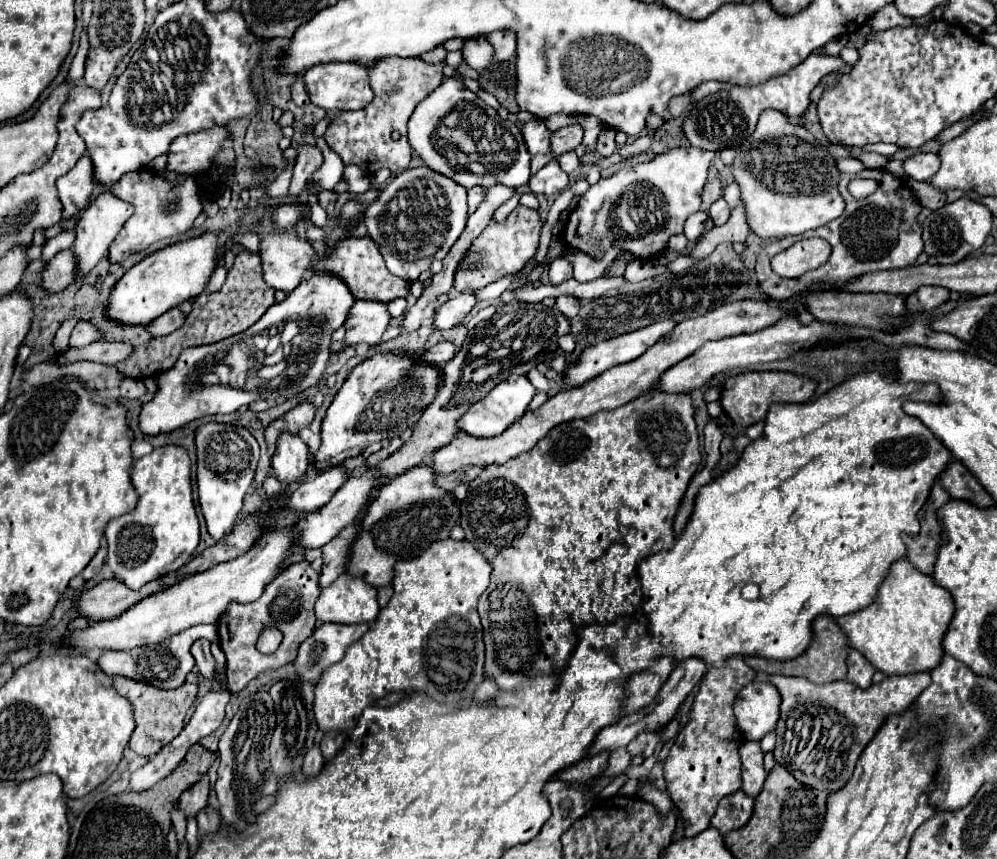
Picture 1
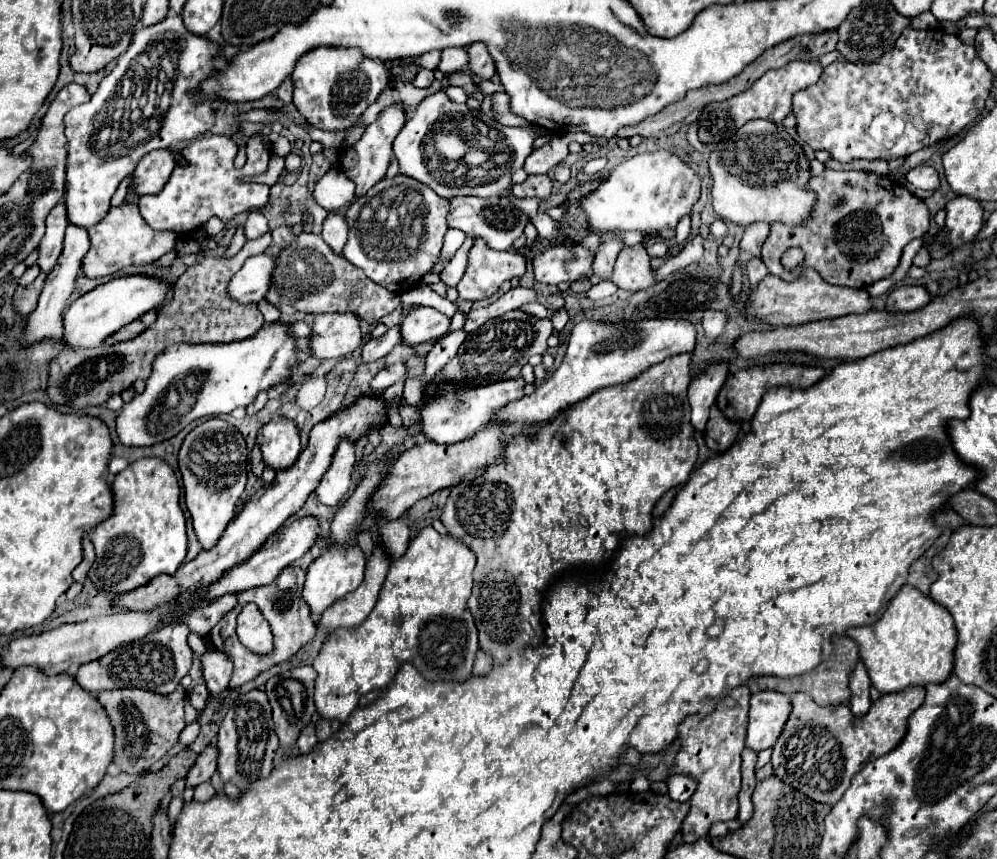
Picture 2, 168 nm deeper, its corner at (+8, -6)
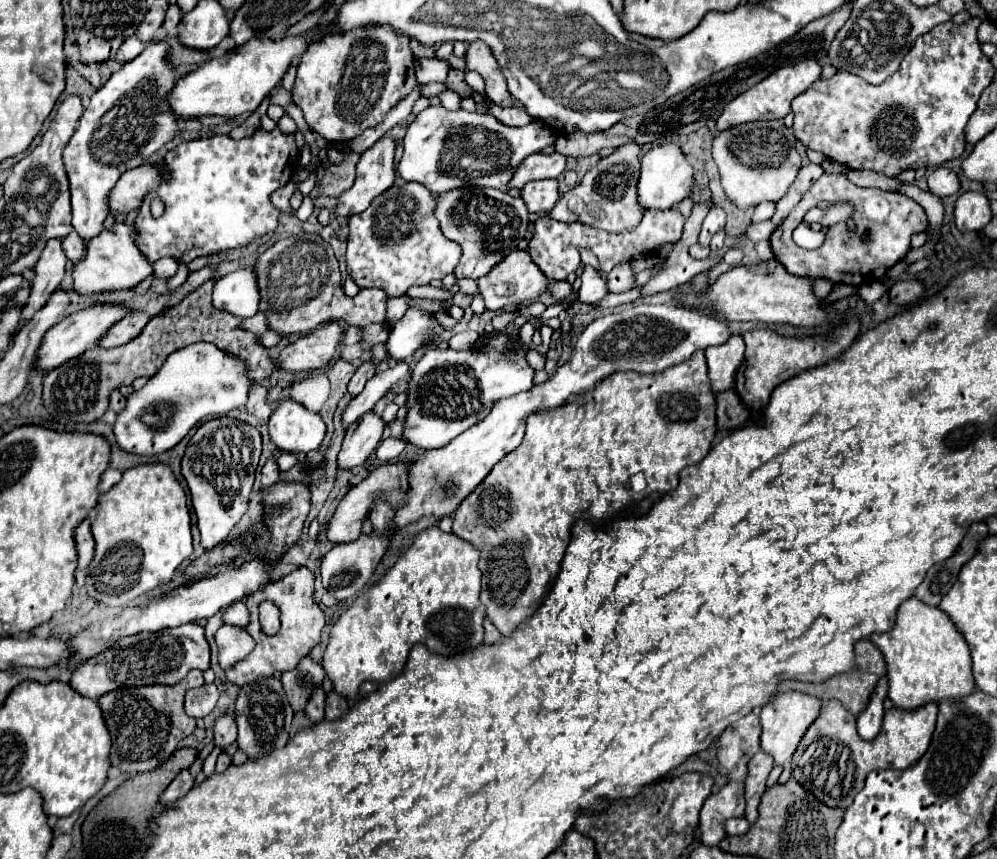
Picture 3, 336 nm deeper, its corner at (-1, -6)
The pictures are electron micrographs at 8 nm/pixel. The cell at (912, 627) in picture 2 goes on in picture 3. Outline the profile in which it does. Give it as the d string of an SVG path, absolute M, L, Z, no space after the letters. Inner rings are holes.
M914 597L898 607L896 625L888 633L874 633L870 641L882 651L888 667L888 697L900 709L914 709L928 701L964 697L974 691L970 649L952 619Z

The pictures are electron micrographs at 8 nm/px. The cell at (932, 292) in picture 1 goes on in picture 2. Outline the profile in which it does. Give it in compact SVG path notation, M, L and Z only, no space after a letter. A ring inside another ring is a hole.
M901 285L897 289L893 289L887 297L887 309L897 313L897 311L917 311L921 307L925 307L925 303L929 303L931 295L927 293L925 287L919 285Z

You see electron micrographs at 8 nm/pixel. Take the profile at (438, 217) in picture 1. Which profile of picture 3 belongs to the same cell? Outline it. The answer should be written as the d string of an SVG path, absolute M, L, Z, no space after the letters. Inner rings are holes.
M394 183L358 215L350 215L350 239L346 265L358 287L378 287L390 297L406 295L414 285L428 285L432 279L450 275L462 247L442 237L440 223L434 215L434 195L420 183Z

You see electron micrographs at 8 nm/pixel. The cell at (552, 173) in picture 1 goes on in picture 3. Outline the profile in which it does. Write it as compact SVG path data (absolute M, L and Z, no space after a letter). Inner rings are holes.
M542 179L542 181L530 181L522 187L522 199L528 207L528 211L540 213L550 211L558 201L558 181L556 179Z

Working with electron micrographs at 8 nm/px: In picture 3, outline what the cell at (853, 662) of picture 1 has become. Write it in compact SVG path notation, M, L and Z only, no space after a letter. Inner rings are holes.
M882 677L876 683L874 693L870 695L868 707L858 715L858 733L866 741L874 739L882 727L882 717L884 717L882 701L886 699L886 691L888 691L888 681L886 681L886 677Z

